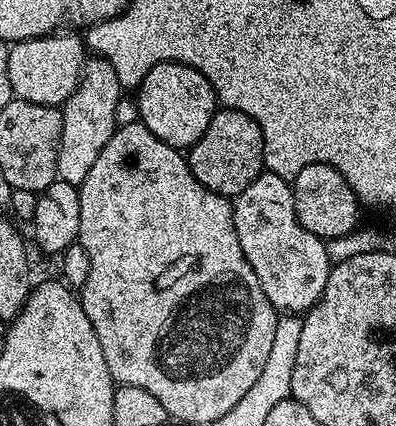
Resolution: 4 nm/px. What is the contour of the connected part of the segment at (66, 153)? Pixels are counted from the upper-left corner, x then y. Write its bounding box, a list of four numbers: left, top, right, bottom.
[58,58,122,161]

